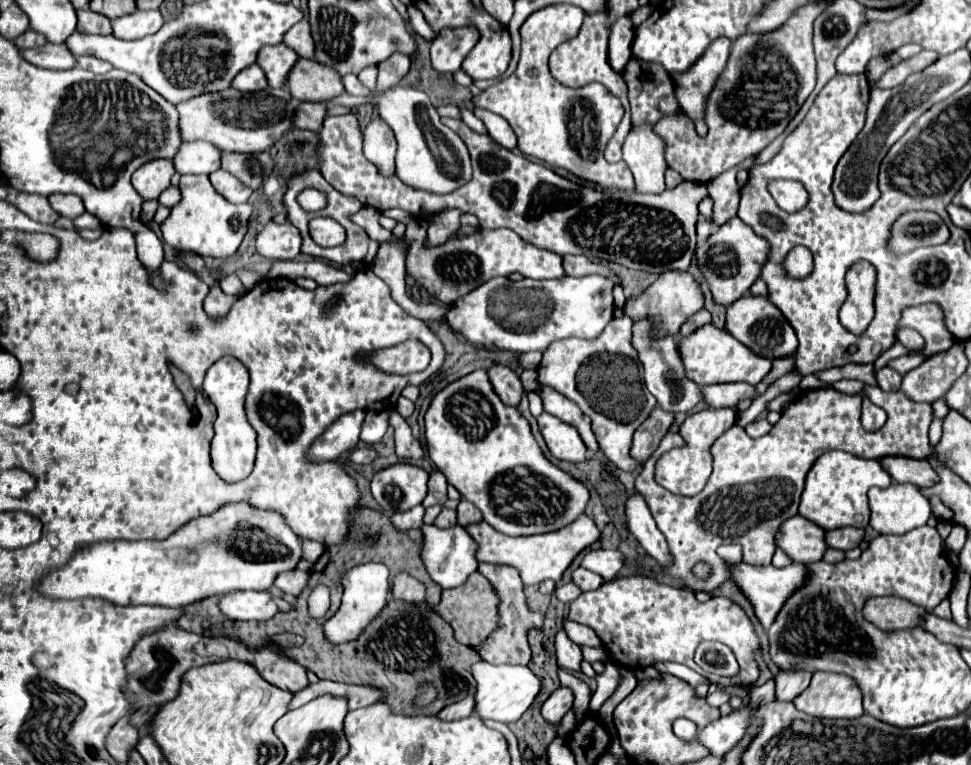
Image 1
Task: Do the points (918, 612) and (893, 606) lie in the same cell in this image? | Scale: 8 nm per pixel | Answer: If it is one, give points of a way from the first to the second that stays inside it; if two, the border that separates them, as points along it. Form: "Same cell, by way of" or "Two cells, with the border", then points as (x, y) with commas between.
Same cell, by way of (906, 611)

